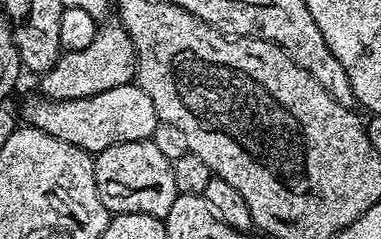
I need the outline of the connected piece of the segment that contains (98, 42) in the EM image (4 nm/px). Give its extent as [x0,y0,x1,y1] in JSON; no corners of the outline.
[38,19,136,99]

